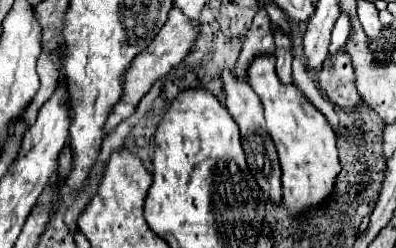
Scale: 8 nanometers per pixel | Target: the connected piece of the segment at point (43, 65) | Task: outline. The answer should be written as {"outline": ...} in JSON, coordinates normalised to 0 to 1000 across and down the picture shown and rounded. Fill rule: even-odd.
{"outline":[[[106,214],[96,238],[96,302],[101,302],[101,367],[91,375],[91,399],[81,399],[81,431],[71,431],[71,488],[91,488],[91,448],[106,431],[111,407],[121,407],[141,359],[141,214]]]}

